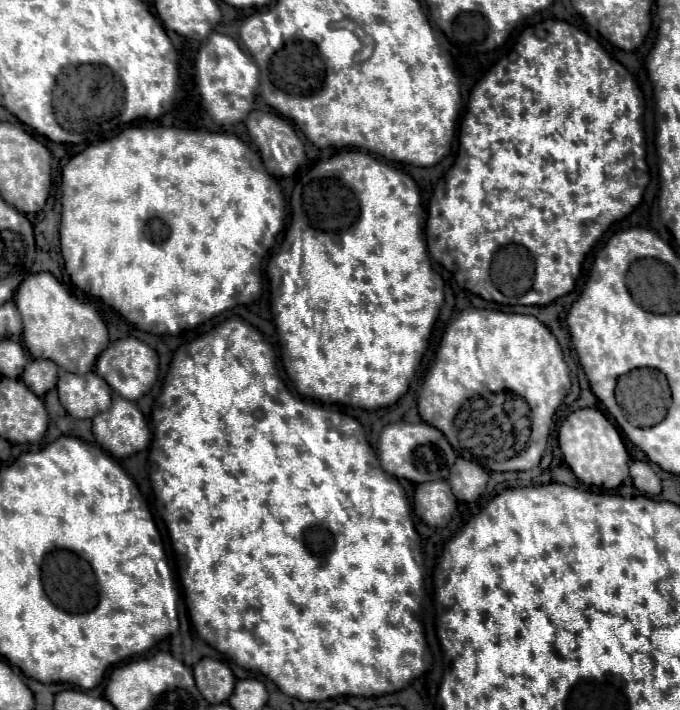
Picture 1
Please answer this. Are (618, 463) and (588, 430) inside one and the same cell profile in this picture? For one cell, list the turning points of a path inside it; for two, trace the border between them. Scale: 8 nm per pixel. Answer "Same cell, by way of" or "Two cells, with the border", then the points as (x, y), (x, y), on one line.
Same cell, by way of (595, 444)

